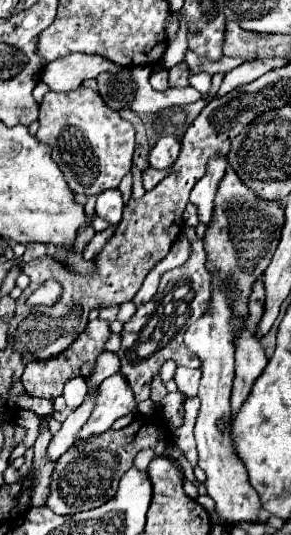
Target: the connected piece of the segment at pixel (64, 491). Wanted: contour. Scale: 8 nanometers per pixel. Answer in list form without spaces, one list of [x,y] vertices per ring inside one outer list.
[[[157,413],[151,417],[137,415],[135,421],[121,431],[109,429],[103,435],[95,435],[95,439],[87,439],[83,447],[71,447],[55,463],[47,507],[57,515],[73,515],[79,511],[101,507],[117,493],[121,475],[125,475],[125,471],[133,465],[133,459],[141,449],[155,447],[157,455],[165,455],[165,447],[169,445],[169,441],[171,435],[167,431],[167,425],[163,417]]]

